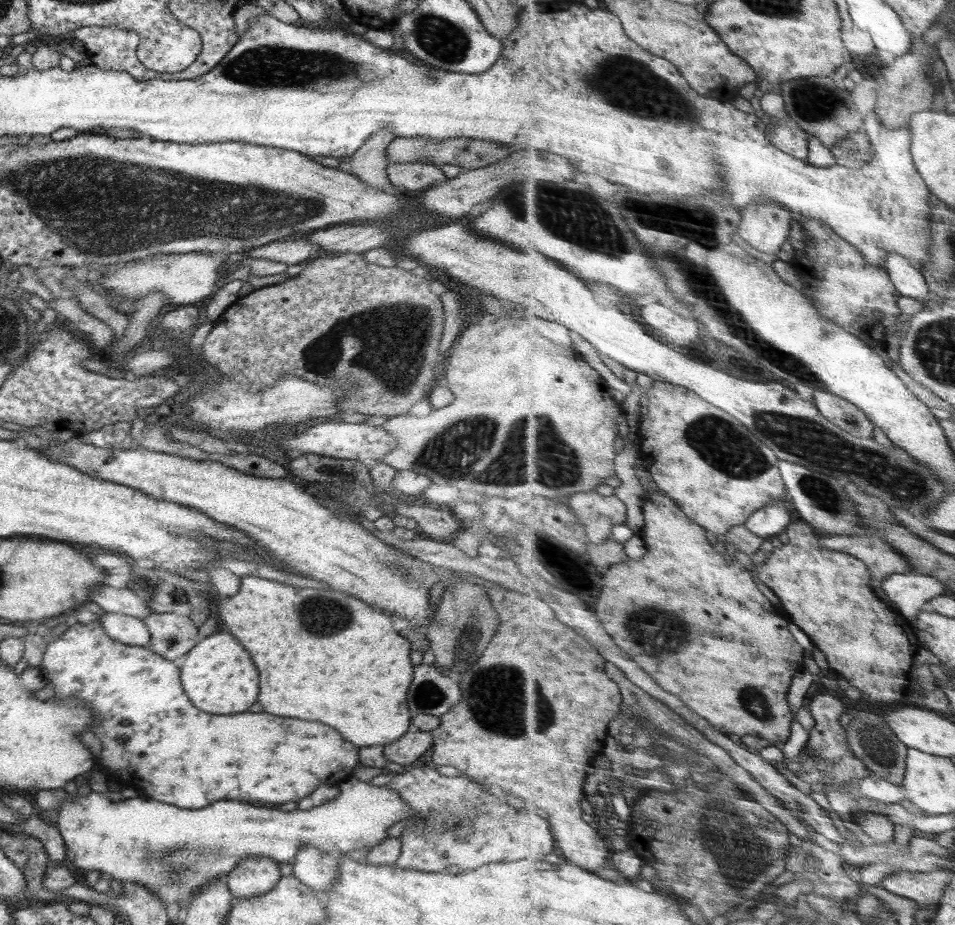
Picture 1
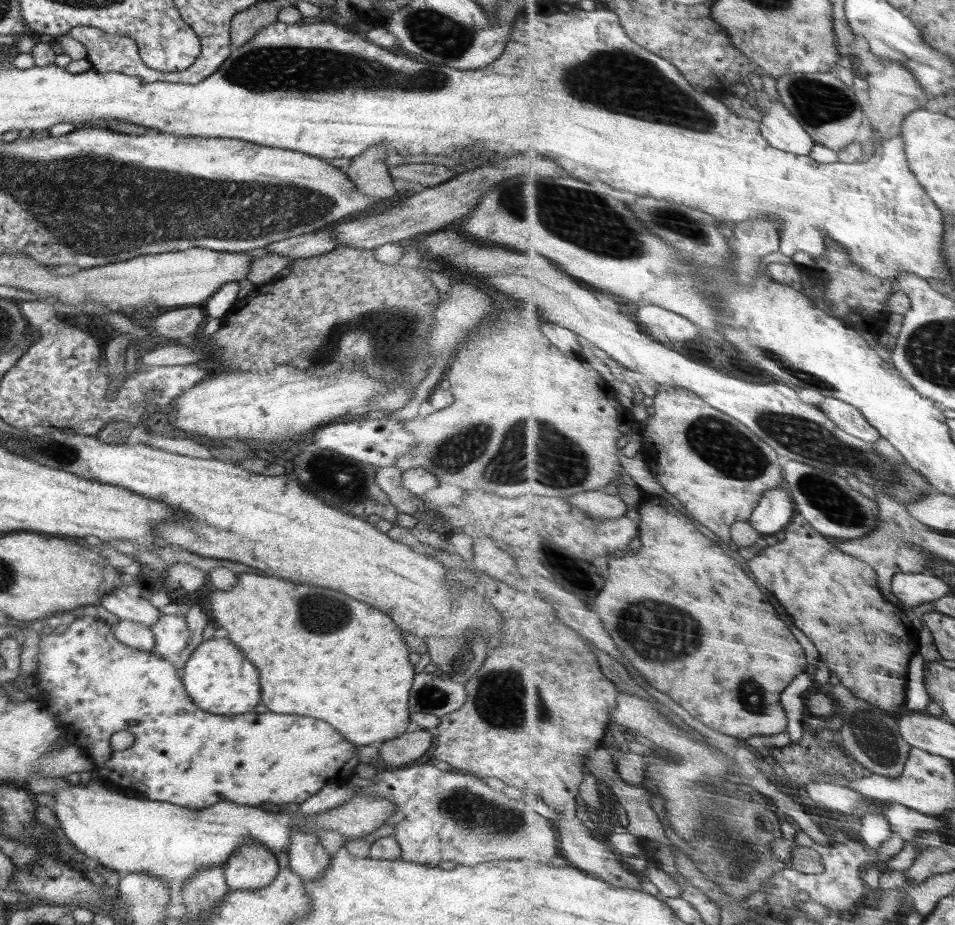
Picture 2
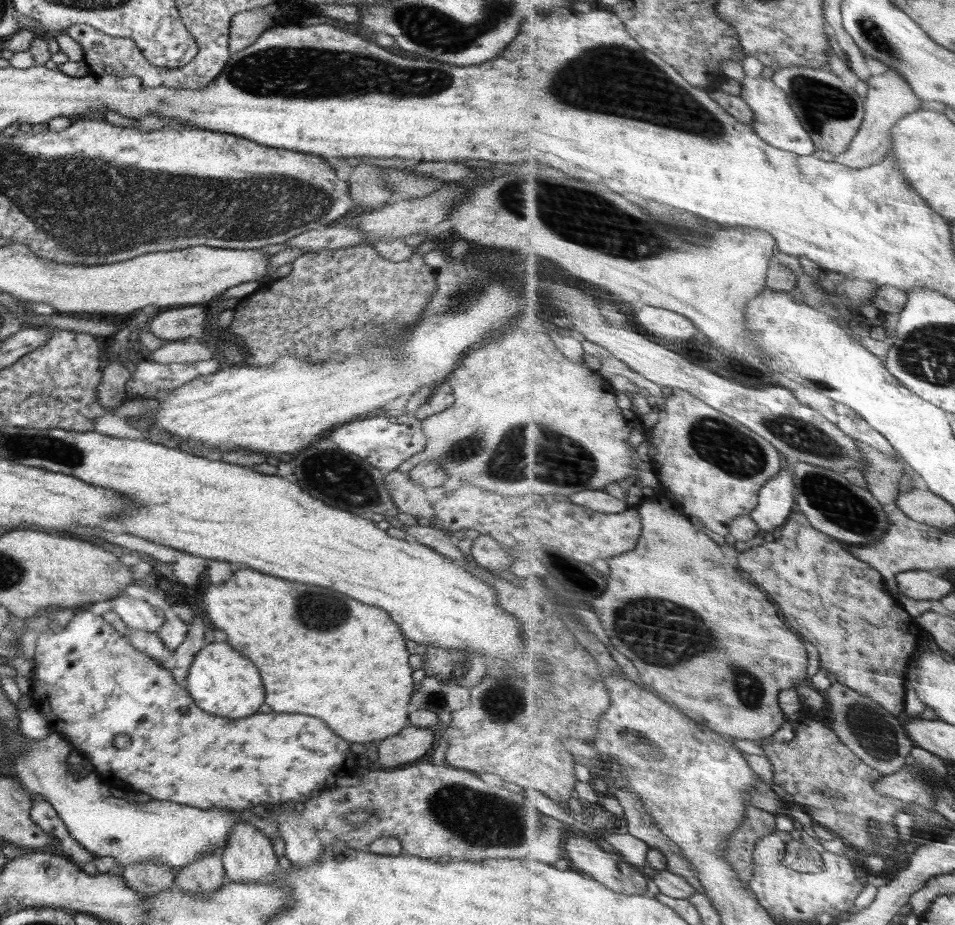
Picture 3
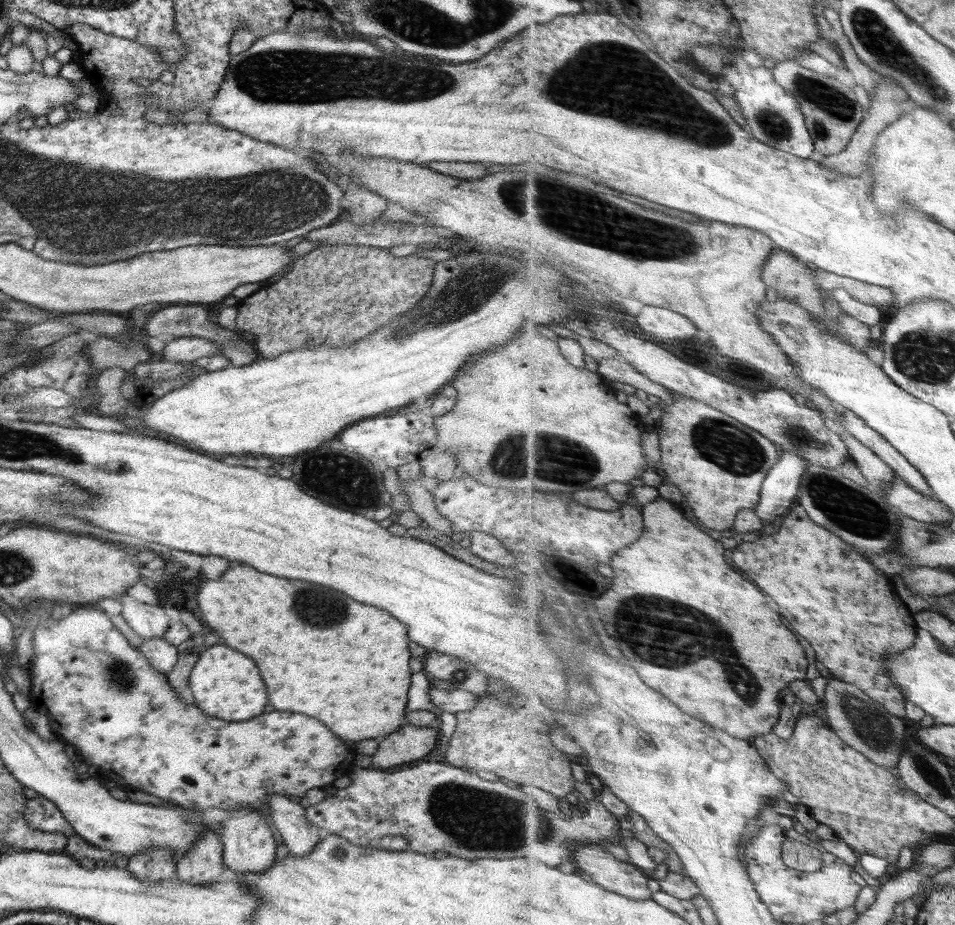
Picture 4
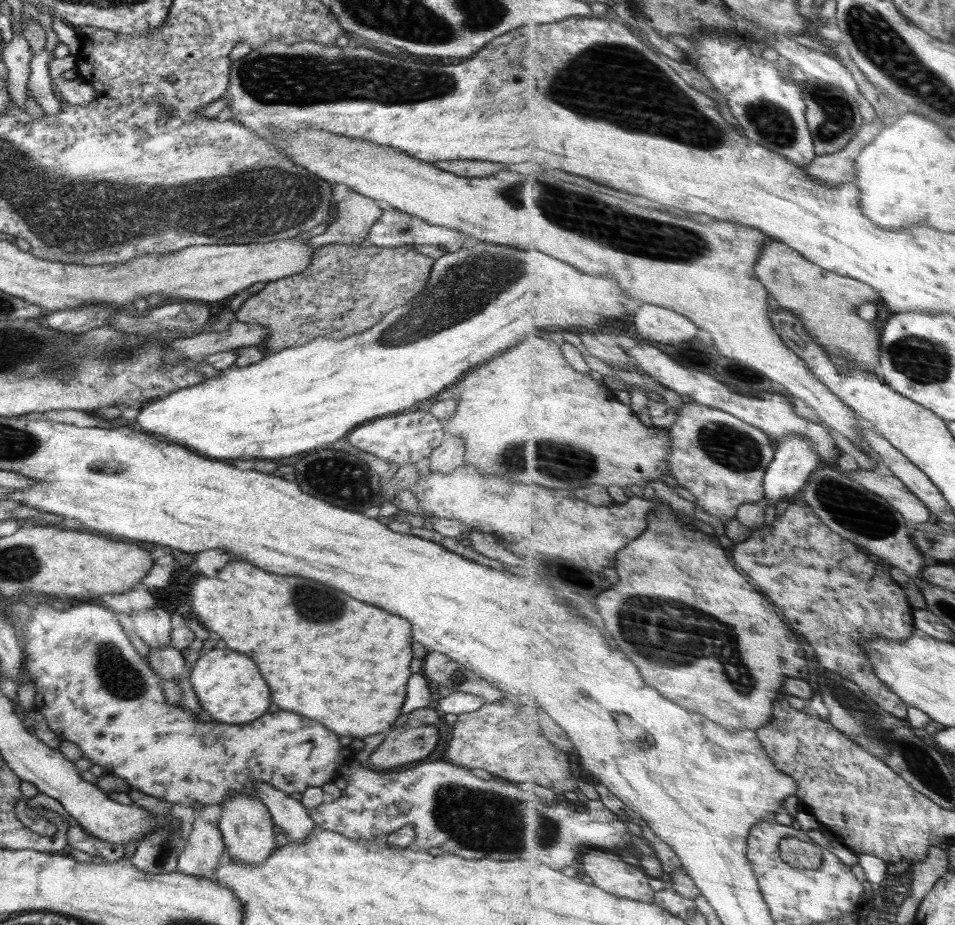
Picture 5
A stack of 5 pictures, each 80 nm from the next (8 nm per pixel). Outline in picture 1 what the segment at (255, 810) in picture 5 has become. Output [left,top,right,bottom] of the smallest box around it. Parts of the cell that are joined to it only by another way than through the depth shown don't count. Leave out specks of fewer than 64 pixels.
[225,857,280,898]

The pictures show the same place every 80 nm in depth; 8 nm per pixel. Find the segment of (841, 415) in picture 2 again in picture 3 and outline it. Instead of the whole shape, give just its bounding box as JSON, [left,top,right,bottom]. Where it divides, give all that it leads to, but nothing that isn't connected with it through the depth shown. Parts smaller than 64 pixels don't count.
[835,402,922,482]

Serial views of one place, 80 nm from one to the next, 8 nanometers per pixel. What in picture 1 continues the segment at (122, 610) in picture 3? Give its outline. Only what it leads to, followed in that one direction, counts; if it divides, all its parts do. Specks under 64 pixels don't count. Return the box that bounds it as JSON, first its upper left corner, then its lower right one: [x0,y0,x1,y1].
[89,584,152,620]

